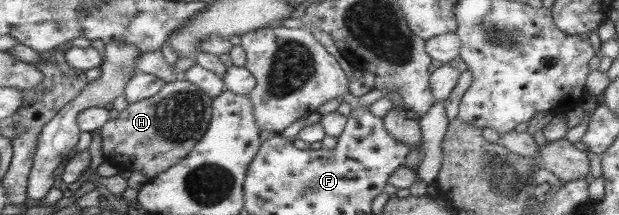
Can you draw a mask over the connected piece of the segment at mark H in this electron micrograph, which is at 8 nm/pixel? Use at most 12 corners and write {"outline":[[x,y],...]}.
{"outline":[[185,79],[98,129],[104,160],[153,179],[185,157],[211,96]]}

